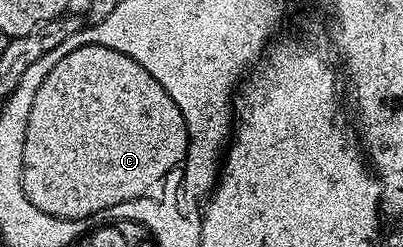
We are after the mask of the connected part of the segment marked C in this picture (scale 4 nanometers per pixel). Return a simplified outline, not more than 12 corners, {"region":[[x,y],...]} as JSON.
{"region":[[67,52],[35,92],[21,178],[41,209],[141,194],[185,149],[131,56]]}

